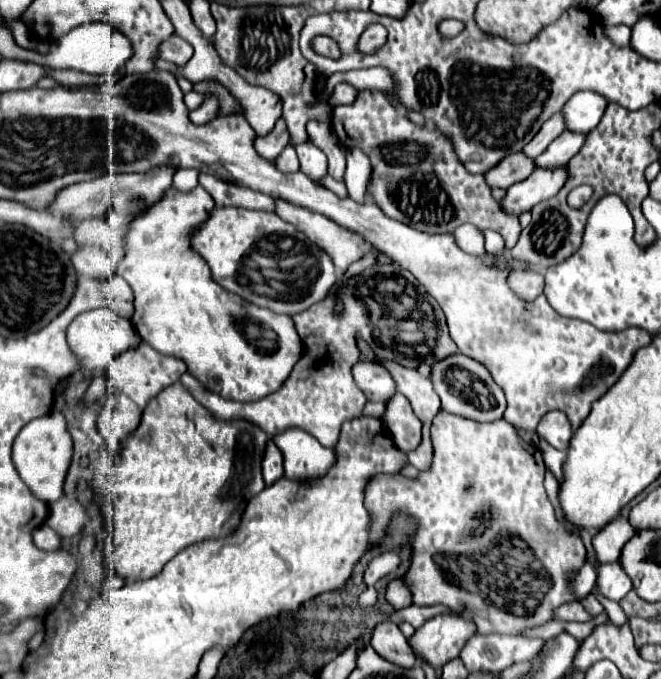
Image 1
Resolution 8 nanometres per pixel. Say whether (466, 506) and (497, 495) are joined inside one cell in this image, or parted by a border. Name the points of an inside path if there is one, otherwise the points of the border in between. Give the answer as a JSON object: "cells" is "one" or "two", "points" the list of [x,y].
{"cells":"one","points":[[481,499]]}

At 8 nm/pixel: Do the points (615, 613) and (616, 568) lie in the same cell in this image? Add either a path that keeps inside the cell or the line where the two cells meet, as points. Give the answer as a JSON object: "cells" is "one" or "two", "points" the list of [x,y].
{"cells":"two","points":[[596,586],[601,596],[607,597],[607,600],[614,600],[619,602]]}

